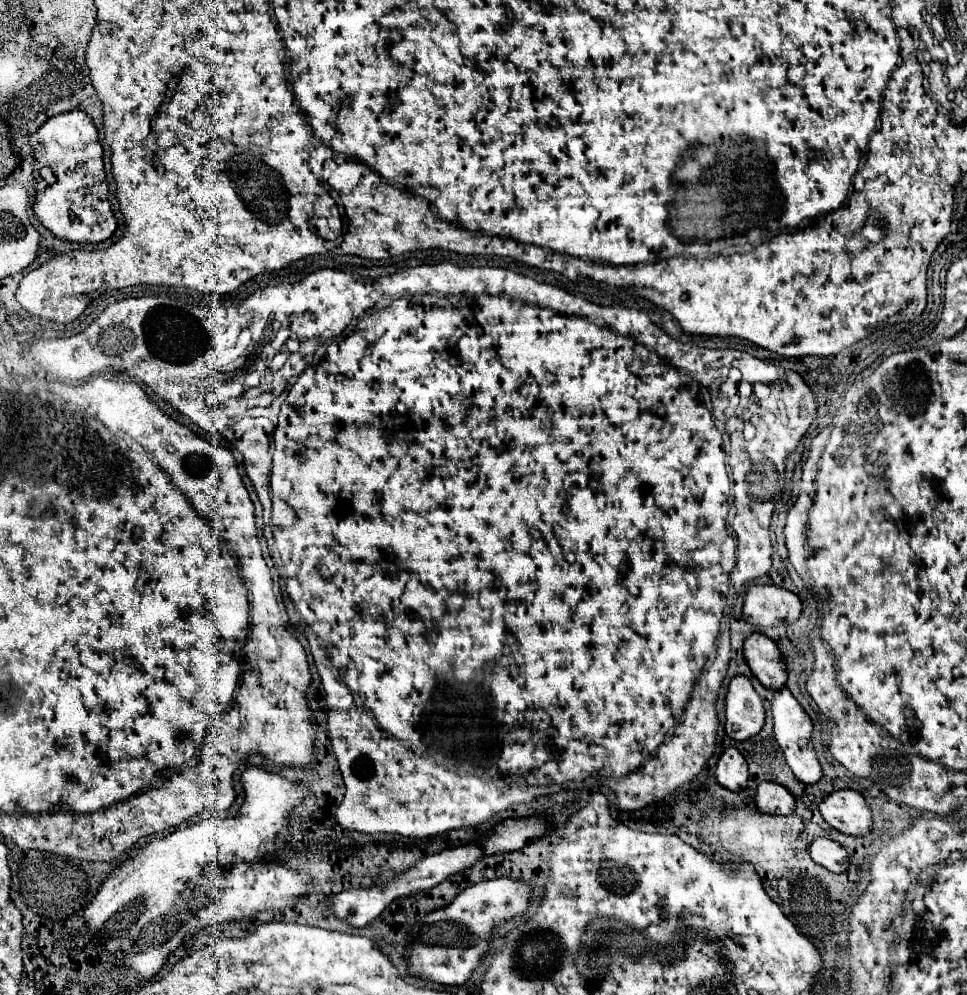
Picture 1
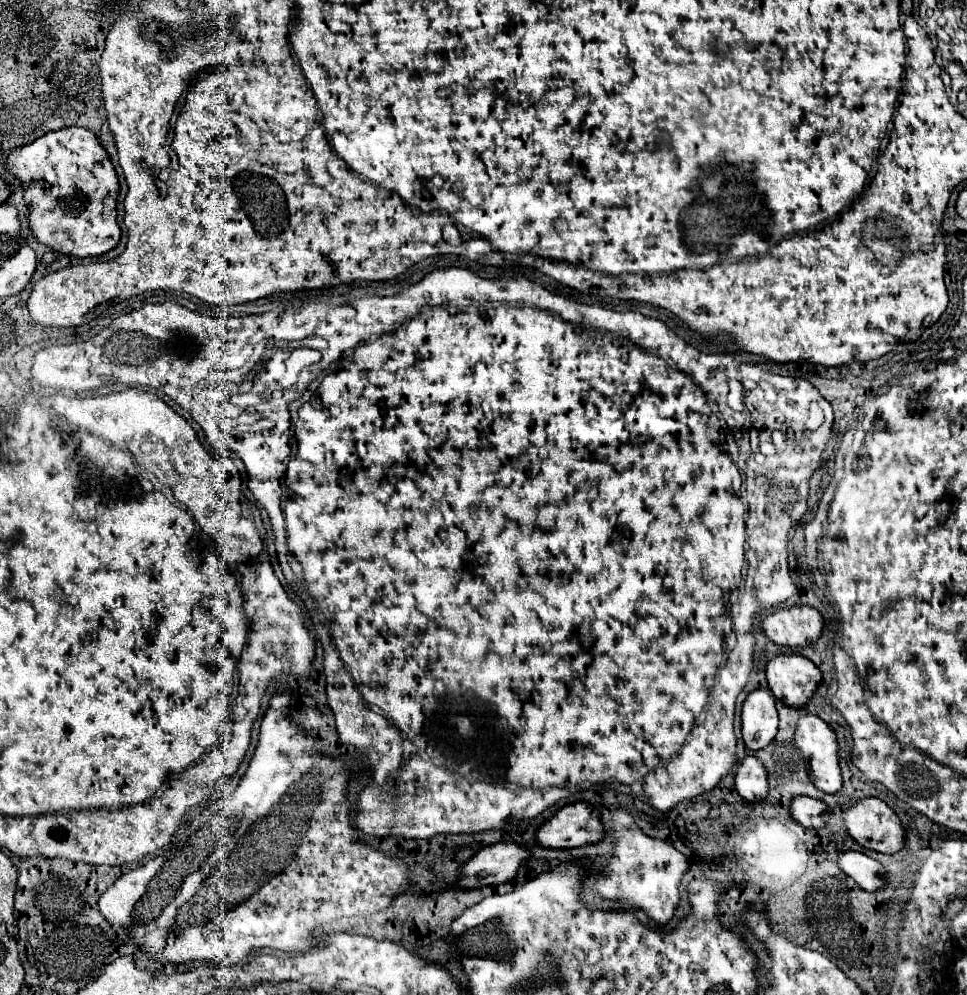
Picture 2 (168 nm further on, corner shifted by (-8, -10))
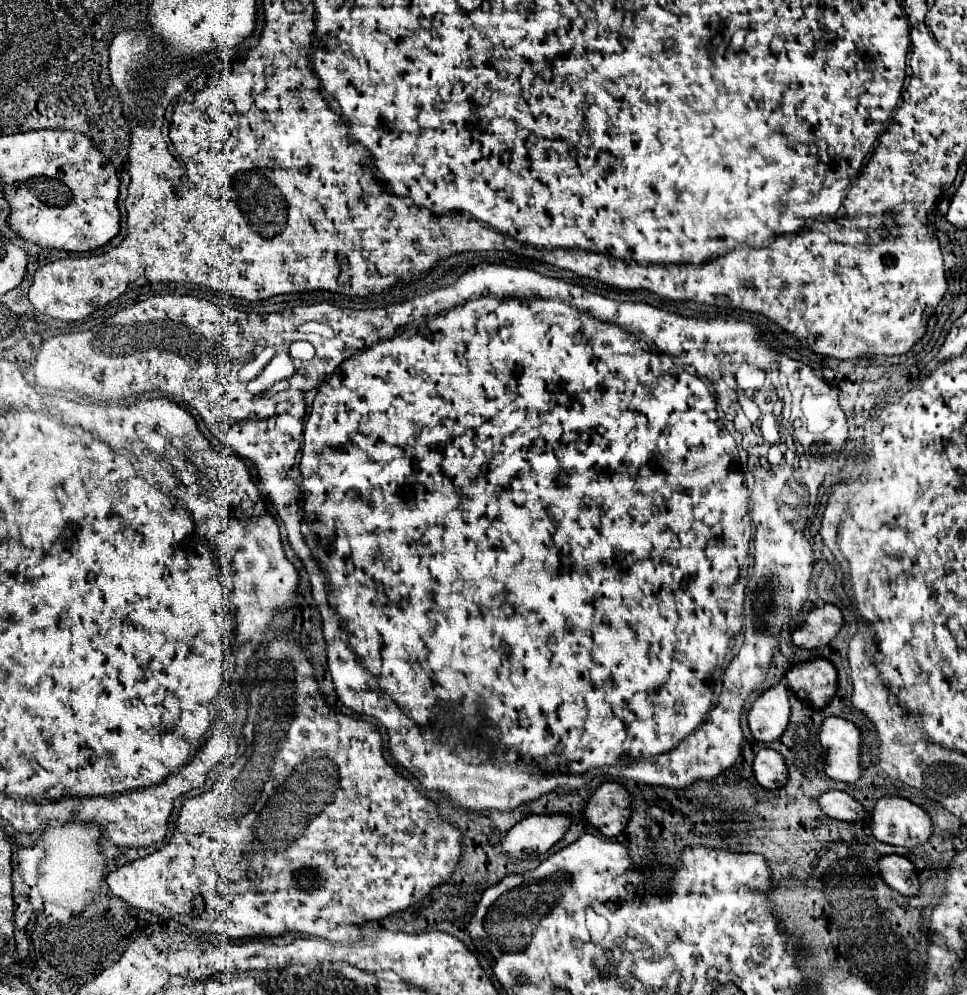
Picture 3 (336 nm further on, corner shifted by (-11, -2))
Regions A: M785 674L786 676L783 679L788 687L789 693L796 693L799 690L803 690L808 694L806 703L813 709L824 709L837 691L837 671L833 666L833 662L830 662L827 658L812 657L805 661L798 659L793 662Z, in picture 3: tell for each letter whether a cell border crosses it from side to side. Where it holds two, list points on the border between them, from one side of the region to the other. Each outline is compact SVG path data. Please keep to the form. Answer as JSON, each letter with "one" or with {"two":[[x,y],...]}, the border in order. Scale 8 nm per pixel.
{"A":"one"}

